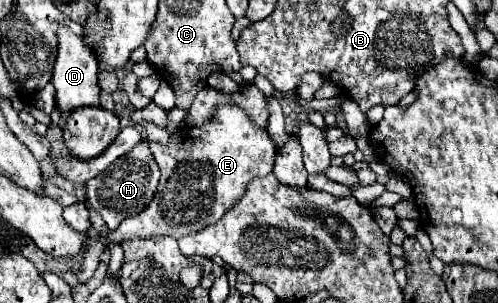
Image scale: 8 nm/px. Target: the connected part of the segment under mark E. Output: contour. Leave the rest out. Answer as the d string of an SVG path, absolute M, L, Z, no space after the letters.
M224 105L214 111L214 117L202 127L182 127L178 129L168 145L150 143L154 159L162 171L158 191L150 205L138 215L124 219L118 229L108 233L106 243L102 237L88 239L88 249L84 251L84 261L78 271L78 279L86 283L98 269L100 255L108 243L122 243L126 239L146 239L156 235L170 235L182 239L200 231L202 227L214 225L226 211L230 211L246 193L252 179L264 177L272 171L276 159L276 147L268 133L254 123L236 105Z

